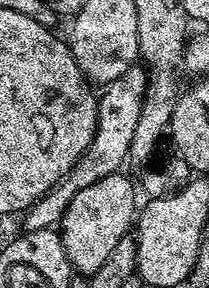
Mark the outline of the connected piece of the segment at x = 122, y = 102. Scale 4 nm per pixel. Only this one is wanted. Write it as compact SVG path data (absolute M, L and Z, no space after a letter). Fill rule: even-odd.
M139 64L131 66L129 71L123 73L117 80L106 85L107 90L104 94L98 95L99 111L97 112L97 128L93 140L89 144L89 148L77 160L77 164L53 187L45 197L37 200L22 215L22 229L29 230L50 230L58 227L65 216L65 208L69 208L69 202L77 196L77 192L81 192L83 188L89 188L89 184L97 184L97 180L105 180L105 176L120 173L122 162L128 161L127 153L129 152L129 144L133 144L133 128L137 128L137 120L141 116L141 108L143 107L143 93L147 90L147 71Z

